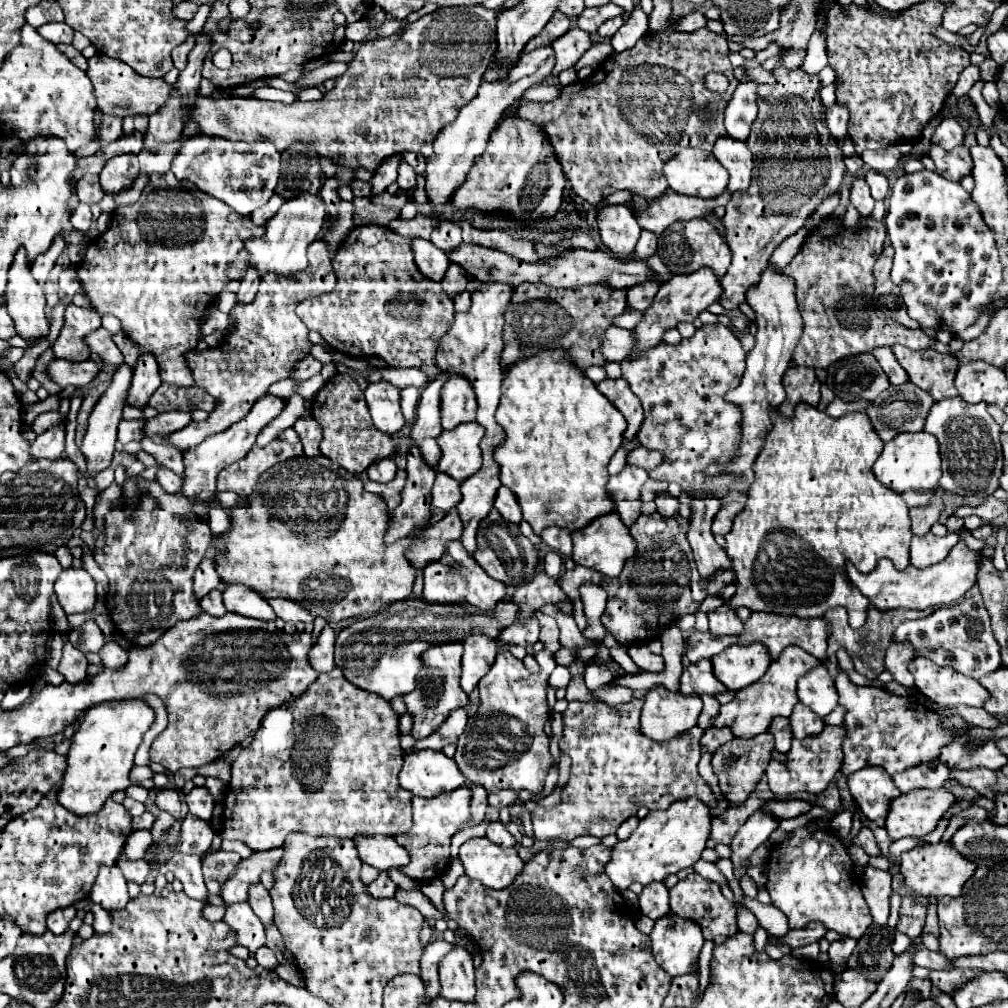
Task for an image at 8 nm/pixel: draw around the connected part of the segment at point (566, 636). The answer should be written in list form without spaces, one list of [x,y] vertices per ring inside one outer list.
[[[553,604],[543,606],[541,612],[553,616],[553,618],[557,620],[559,630],[561,630],[561,646],[571,648],[571,650],[577,650],[577,652],[581,652],[581,650],[587,648],[587,638],[579,632],[579,628],[577,628],[573,616],[567,616],[567,614],[559,612],[559,608],[553,606]]]

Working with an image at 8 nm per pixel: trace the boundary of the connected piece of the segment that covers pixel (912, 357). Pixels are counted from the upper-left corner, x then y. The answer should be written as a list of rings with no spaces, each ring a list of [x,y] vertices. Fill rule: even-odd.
[[[893,346],[897,362],[909,374],[909,380],[921,390],[929,392],[935,400],[957,396],[953,384],[959,362],[951,354],[939,354],[933,348],[927,350],[909,350],[905,346]]]

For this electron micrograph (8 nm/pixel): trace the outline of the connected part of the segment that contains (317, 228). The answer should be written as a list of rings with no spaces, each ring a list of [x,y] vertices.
[[[301,194],[299,198],[291,198],[283,202],[281,210],[267,222],[267,234],[263,238],[245,240],[245,250],[249,252],[249,266],[263,272],[275,274],[293,274],[307,268],[307,248],[315,242],[325,226],[325,204],[319,196]]]

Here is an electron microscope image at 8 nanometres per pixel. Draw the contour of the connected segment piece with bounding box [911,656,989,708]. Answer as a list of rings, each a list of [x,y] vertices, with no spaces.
[[[917,656],[911,662],[911,674],[915,676],[915,686],[919,688],[921,694],[925,694],[931,702],[943,704],[943,706],[973,706],[973,708],[981,708],[985,704],[985,700],[989,698],[989,692],[973,678],[963,676],[959,672],[955,672],[953,668],[943,668],[937,666],[935,662],[927,660],[925,656]]]

